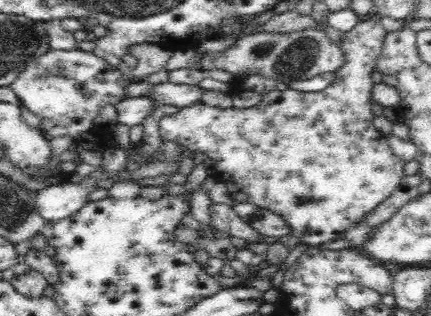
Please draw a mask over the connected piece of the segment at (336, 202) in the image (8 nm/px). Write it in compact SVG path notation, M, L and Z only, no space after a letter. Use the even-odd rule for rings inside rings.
M379 18L357 22L353 29L346 31L340 45L344 55L343 65L334 71L333 83L319 93L299 93L293 89L275 90L265 94L258 105L249 107L249 109L236 109L233 106L230 109L219 109L202 103L196 103L190 107L181 108L174 115L163 117L159 125L161 138L165 141L179 143L189 152L194 153L198 151L205 154L207 158L212 159L213 170L215 170L214 175L217 175L219 181L225 184L229 195L237 202L250 203L281 216L285 223L287 223L287 226L289 226L289 230L291 230L291 235L289 236L291 243L321 246L324 243L339 240L352 226L357 226L358 223L361 223L361 219L367 213L371 213L377 205L385 201L393 193L397 185L401 184L403 177L406 177L404 173L406 163L399 159L395 153L392 153L385 136L375 128L373 124L375 115L371 111L373 101L372 90L374 86L371 80L371 73L373 73L373 69L376 69L377 57L381 55L381 47L387 33L388 31L381 26Z

